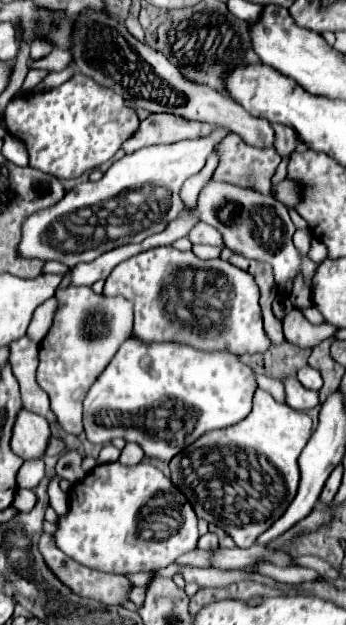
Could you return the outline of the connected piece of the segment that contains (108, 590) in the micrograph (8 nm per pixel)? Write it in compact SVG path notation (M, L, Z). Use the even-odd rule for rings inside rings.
M42 533L42 541L38 541L38 549L42 549L42 557L48 565L48 569L62 581L66 583L66 587L72 589L72 593L78 593L80 597L86 599L94 599L94 601L102 601L104 605L122 605L124 601L128 601L128 593L132 591L132 583L128 577L124 575L110 575L110 573L102 573L90 567L84 567L80 563L76 563L72 557L64 555L56 543L54 537L50 533Z

